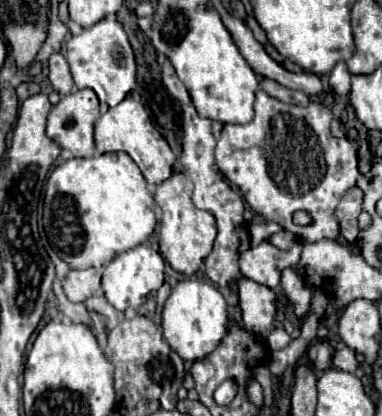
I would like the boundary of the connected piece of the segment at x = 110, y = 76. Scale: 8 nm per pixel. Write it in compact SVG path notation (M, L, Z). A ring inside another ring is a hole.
M113 16L103 18L95 26L83 30L79 36L73 36L67 42L65 58L71 66L75 86L79 90L94 90L102 112L117 106L135 88L135 56L123 26Z

